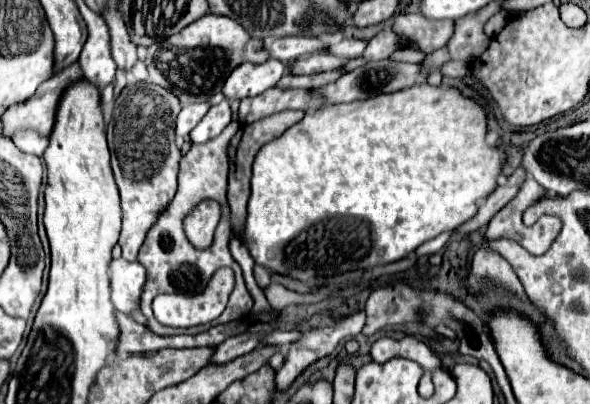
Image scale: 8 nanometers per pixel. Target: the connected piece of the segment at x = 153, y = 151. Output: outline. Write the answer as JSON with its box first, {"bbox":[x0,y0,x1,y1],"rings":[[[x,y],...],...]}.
{"bbox":[106,83,180,261],"rings":[[[136,83],[126,87],[114,101],[106,135],[112,151],[110,165],[122,201],[122,233],[118,243],[126,261],[138,261],[138,251],[148,229],[176,193],[180,149],[174,143],[174,123],[178,111],[178,99],[168,89],[152,83]]]}

